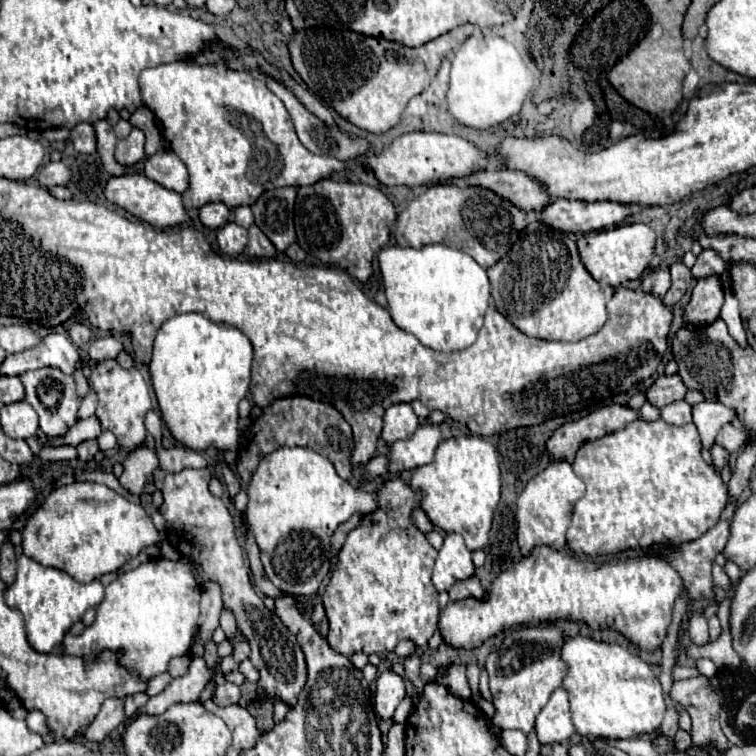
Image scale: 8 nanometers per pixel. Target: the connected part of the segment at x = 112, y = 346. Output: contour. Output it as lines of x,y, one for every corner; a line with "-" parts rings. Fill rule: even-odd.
105,336
105,338
97,338
97,340
91,342
89,358
93,362
99,362
99,360
115,358
121,350
123,350
123,344
121,344
121,340
117,336

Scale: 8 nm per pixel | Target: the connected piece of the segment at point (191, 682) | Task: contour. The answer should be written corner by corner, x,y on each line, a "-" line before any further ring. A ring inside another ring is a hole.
193,658
185,676
175,678
161,694
149,698
149,702
139,708
139,714
163,714
171,704
195,702
201,690
211,680
211,670
205,666
203,658

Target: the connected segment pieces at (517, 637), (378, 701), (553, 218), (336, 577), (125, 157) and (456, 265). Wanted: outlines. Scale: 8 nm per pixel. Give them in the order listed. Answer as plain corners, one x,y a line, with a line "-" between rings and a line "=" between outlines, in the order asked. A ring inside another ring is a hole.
555,624
513,626
505,632
503,644
495,648
485,660
493,704
497,708
493,718
493,724
497,728
521,730
525,734
533,730
537,712
541,712
551,692
557,686
561,686
565,678
567,664
561,660
563,644
565,644
563,630
=
393,670
379,674
375,690
375,712
383,720
393,718
393,712
403,698
405,698
405,684
401,676
397,676
=
557,198
541,212
541,220
561,232
593,232
623,222
635,204
621,204
611,200
583,202
=
403,478
387,480
377,490
377,508
365,514
357,528
347,534
347,540
339,552
339,562
327,590
321,596
329,618
327,640
335,652
351,656
355,652
381,654
391,652
399,640
413,640
415,646
425,646
433,636
439,622
437,590
431,582
437,550
429,544
425,534
413,524
413,510
419,508
423,498
421,490
413,490
=
133,128
127,138
121,138
121,140
117,142
115,158
117,158
123,166
133,166
133,164
137,164
139,160
143,160
143,156
145,156
143,146
145,146
145,134
143,134
143,130
=
443,244
419,250
385,246
377,260
389,300
389,314
399,328
415,334
423,346
439,352
463,350
475,342
491,292
485,268
469,254

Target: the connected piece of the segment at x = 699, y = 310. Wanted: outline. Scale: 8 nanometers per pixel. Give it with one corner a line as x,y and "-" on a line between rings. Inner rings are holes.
719,276
701,278
695,282
695,288
691,290
691,300
685,306
683,320
687,324
703,326
719,318
723,306
723,290

